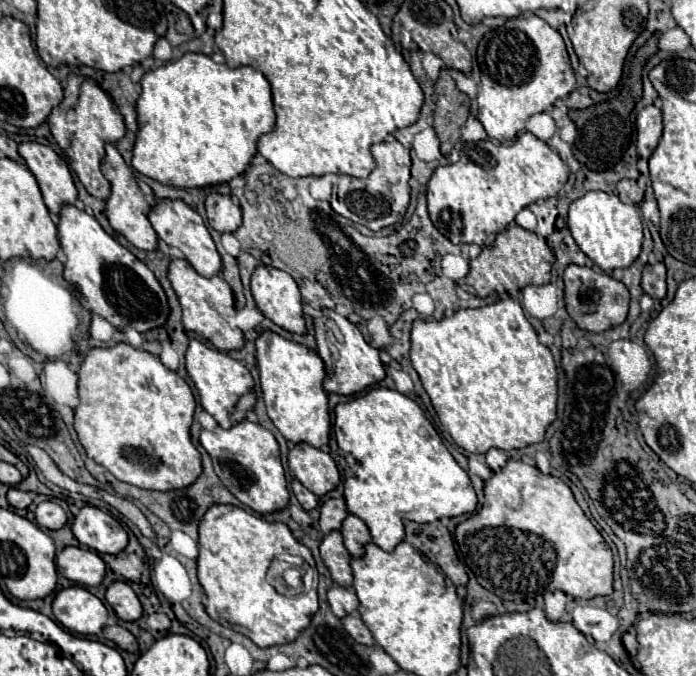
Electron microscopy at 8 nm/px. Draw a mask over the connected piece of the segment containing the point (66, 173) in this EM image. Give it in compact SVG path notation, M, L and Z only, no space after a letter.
M38 142L20 144L18 150L20 150L20 156L26 160L30 172L36 176L44 202L54 222L58 222L60 208L64 204L76 204L78 200L78 190L74 186L72 172L66 160L60 158L50 146L44 146Z

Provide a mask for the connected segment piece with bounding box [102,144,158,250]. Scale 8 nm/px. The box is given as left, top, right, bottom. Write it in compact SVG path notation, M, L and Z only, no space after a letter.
M114 144L106 146L106 158L102 160L102 172L104 176L112 182L112 194L106 200L106 216L110 226L120 232L128 242L132 242L140 250L156 250L158 248L158 234L152 228L148 216L152 208L156 206L156 196L152 188L140 180L134 180L132 168L124 162L120 152L116 150Z

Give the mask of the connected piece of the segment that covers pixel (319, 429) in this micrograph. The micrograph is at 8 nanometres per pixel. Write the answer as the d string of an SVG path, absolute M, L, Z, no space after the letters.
M262 332L256 340L256 364L268 416L288 442L306 442L322 448L330 442L328 394L322 388L326 378L322 358L302 344L290 342L274 332Z

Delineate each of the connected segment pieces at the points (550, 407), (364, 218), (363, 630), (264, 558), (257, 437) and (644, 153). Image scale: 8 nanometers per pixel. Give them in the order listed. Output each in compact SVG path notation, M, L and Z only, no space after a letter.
M512 298L484 308L458 310L452 318L444 320L416 320L410 358L440 424L450 432L454 442L468 452L486 454L490 448L520 450L538 444L544 440L546 428L556 420L556 362L526 320L520 302Z
M380 142L374 144L372 150L376 150L376 168L366 180L350 178L350 176L338 176L338 186L334 196L330 198L330 204L334 212L338 212L344 218L350 218L356 224L362 224L374 232L402 222L408 202L410 202L410 150L404 148L400 142Z
M356 612L356 614L348 614L348 616L342 620L342 624L344 624L346 632L348 632L356 642L360 642L360 644L364 644L364 646L374 646L374 638L372 638L368 626L362 622L362 618L360 618L358 612Z
M212 506L200 522L198 538L198 580L206 592L206 612L212 620L248 636L256 646L270 648L294 642L318 610L318 594L304 592L282 596L266 582L268 564L288 552L312 558L290 528L280 522L266 522L258 514L238 506Z
M244 420L228 430L218 426L216 430L202 430L200 442L208 450L218 478L244 506L262 516L284 510L288 506L290 490L280 460L280 448L272 432L268 432L264 426L250 420Z
M654 104L642 108L638 112L636 126L638 126L638 154L642 158L650 158L662 136L662 110Z

